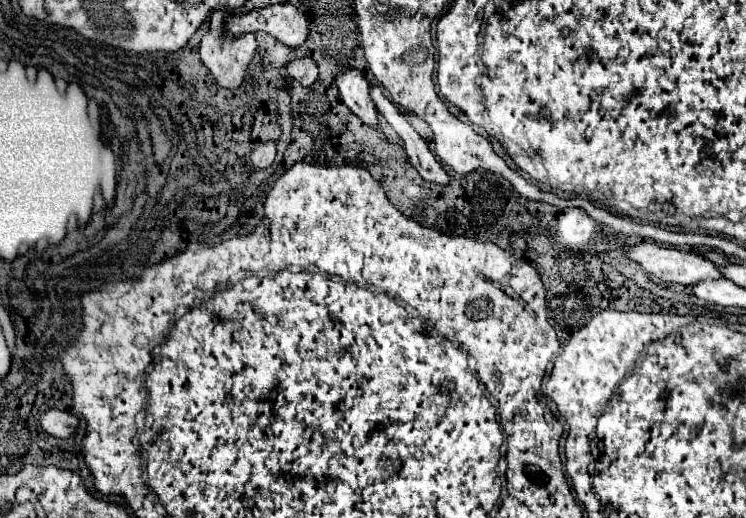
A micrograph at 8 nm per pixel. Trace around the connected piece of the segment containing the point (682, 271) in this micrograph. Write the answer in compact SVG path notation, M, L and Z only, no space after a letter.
M639 243L625 249L625 255L637 261L647 273L665 281L697 285L707 279L725 279L717 265L697 253L661 247L657 243Z

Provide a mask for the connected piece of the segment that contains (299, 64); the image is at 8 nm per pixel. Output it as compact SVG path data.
M303 57L303 59L293 59L289 65L287 65L287 73L297 79L301 85L309 87L317 81L317 63L309 57Z

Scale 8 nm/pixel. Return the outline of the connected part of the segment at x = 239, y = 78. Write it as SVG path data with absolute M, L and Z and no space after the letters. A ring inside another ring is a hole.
M227 11L211 13L209 31L203 35L199 47L201 47L201 59L209 67L209 71L217 79L217 83L227 87L227 89L237 89L245 79L245 69L249 67L249 63L253 59L257 43L255 43L253 33L243 33L243 35L237 35L237 37L223 37L223 23L227 21L227 17L229 17Z

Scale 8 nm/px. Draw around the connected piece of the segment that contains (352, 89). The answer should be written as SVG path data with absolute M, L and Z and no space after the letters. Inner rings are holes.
M347 67L343 73L335 77L343 103L365 123L377 125L377 109L369 97L369 83L361 75L361 71Z

